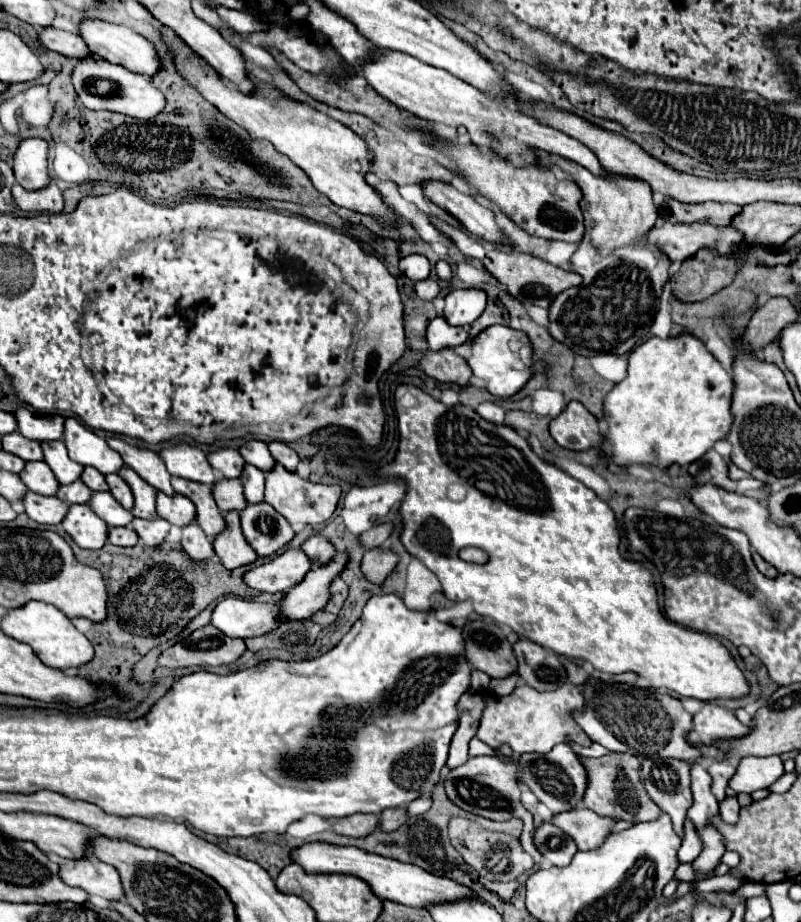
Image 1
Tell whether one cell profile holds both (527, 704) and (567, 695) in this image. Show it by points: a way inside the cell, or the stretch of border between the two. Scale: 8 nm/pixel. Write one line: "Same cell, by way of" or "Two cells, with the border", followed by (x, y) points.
Same cell, by way of (546, 705)

